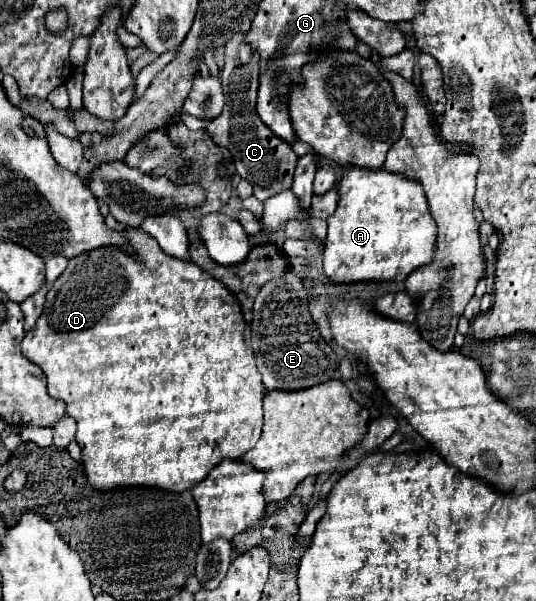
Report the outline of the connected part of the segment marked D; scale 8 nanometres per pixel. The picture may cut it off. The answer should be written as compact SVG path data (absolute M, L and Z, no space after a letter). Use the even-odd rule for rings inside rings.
M140 228L126 230L126 234L130 246L138 252L138 258L128 256L116 248L100 248L70 260L66 272L52 286L48 286L44 312L36 326L26 332L22 340L22 354L32 364L42 368L48 380L48 394L66 402L66 412L76 420L76 442L82 448L84 472L94 490L108 492L112 488L124 486L146 486L168 492L184 492L196 486L196 482L202 482L216 464L226 458L240 460L258 442L262 430L262 400L266 392L260 382L260 372L256 368L254 352L250 346L250 328L246 326L240 304L232 292L196 264L164 254L158 242Z

